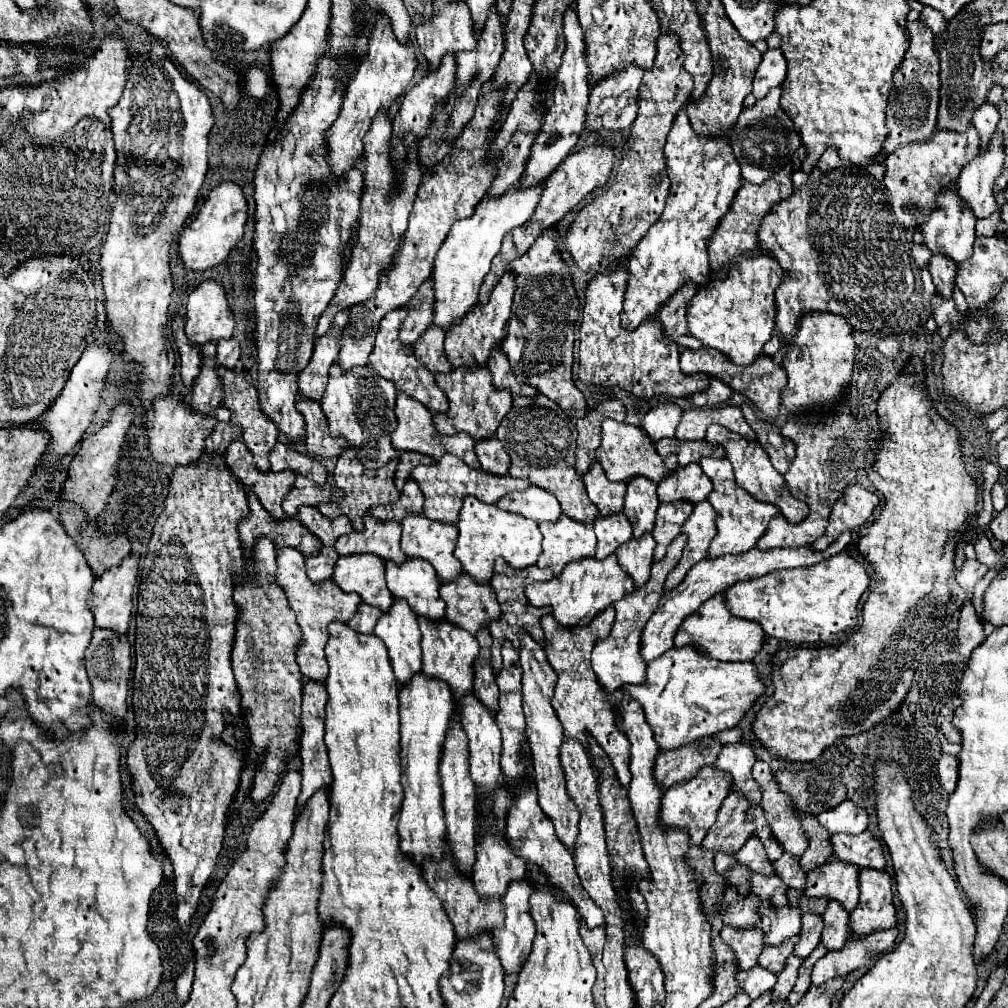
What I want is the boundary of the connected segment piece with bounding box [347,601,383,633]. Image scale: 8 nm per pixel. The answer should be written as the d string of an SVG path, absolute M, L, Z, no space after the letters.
M361 601L359 609L351 617L351 621L347 621L347 625L359 633L373 633L373 627L375 627L377 619L381 617L381 613L383 611L375 609L373 605L365 605L365 601Z

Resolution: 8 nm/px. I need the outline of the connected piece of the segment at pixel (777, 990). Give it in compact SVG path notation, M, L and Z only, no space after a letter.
M793 955L787 959L787 965L777 975L777 983L773 987L773 1001L785 1001L789 997L795 981L797 981L797 969L799 969L801 963L803 963L803 959L793 957Z

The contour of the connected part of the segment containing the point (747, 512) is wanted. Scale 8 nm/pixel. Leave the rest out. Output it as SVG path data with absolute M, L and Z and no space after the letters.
M703 457L699 461L699 465L701 465L703 473L713 481L713 491L707 499L713 505L713 509L719 513L717 537L711 541L707 557L715 559L715 557L725 555L725 553L745 553L745 551L749 551L751 547L755 547L759 537L767 531L769 521L779 513L779 509L775 509L773 505L767 505L763 501L755 501L755 497L751 497L743 487L739 487L735 483L735 477L733 477L731 461L727 461L725 457L721 457L721 459Z

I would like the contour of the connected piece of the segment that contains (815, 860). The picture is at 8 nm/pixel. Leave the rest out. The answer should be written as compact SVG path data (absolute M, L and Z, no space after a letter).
M803 815L801 827L809 839L809 847L799 859L799 867L803 867L803 873L809 873L811 869L823 865L831 857L831 843L829 833L823 831L823 827L817 823L815 815Z

